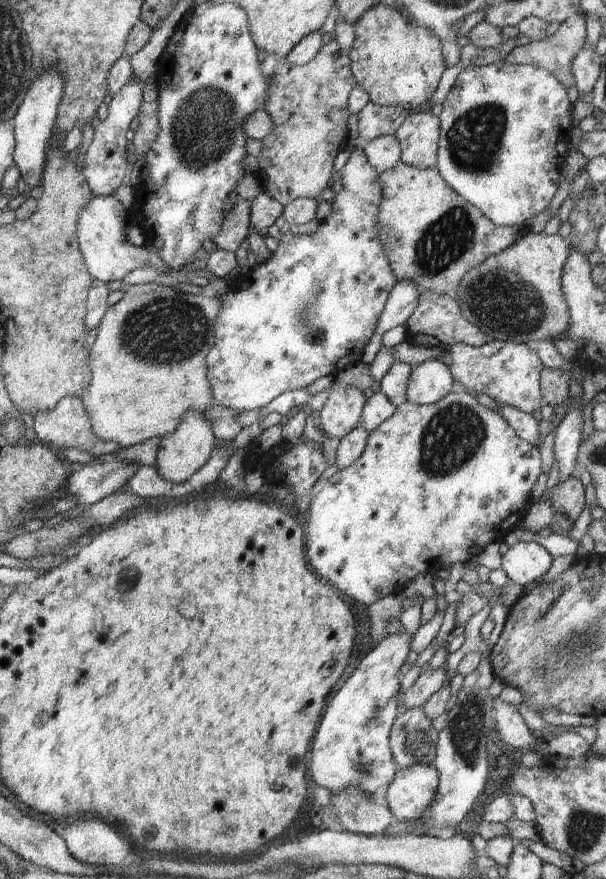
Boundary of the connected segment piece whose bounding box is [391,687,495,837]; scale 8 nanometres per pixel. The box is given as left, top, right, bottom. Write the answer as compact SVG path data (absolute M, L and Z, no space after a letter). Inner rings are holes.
M474 687L468 693L460 689L456 705L447 713L447 726L439 732L436 742L436 756L431 766L438 772L439 782L434 802L430 804L430 810L426 810L426 818L422 818L422 822L396 822L397 826L391 830L396 831L396 835L407 832L417 836L445 836L454 833L470 813L472 805L488 782L487 743L495 731L493 704L488 689L477 690Z

